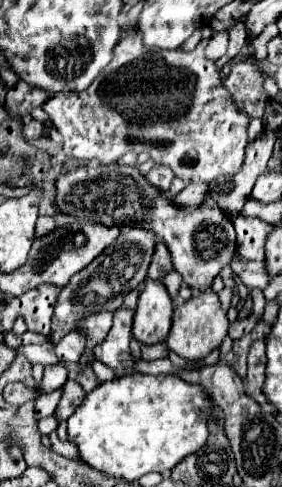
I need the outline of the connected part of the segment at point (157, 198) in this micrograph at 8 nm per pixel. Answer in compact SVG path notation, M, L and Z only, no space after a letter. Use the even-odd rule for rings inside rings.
M77 167L55 179L55 207L59 213L73 215L81 221L99 221L101 225L117 225L117 221L127 219L131 227L153 231L167 243L175 271L181 273L183 283L197 291L209 289L219 271L229 265L235 251L235 229L231 217L223 215L217 207L201 205L193 209L193 213L175 207L167 197L161 197L135 167L111 167L103 171L99 179L91 179L87 169L89 167Z

